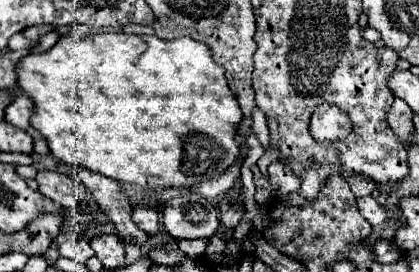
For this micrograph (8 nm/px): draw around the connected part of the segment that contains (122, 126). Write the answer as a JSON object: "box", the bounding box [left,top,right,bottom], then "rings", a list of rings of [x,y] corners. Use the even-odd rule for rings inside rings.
{"box":[17,32,241,190],"rings":[[[105,32],[105,34],[89,34],[85,38],[73,38],[73,36],[61,36],[59,42],[43,52],[43,54],[27,54],[17,64],[17,82],[23,88],[23,94],[27,94],[35,104],[35,114],[31,118],[31,124],[43,134],[43,138],[49,144],[49,150],[55,154],[55,158],[69,166],[83,166],[91,172],[103,174],[111,180],[141,186],[143,190],[157,190],[157,188],[193,188],[201,182],[219,178],[227,172],[229,166],[237,160],[239,146],[237,146],[237,122],[241,122],[241,108],[227,86],[225,70],[213,62],[209,46],[195,42],[191,38],[177,38],[177,40],[161,40],[157,36],[129,36],[123,32]]]}

